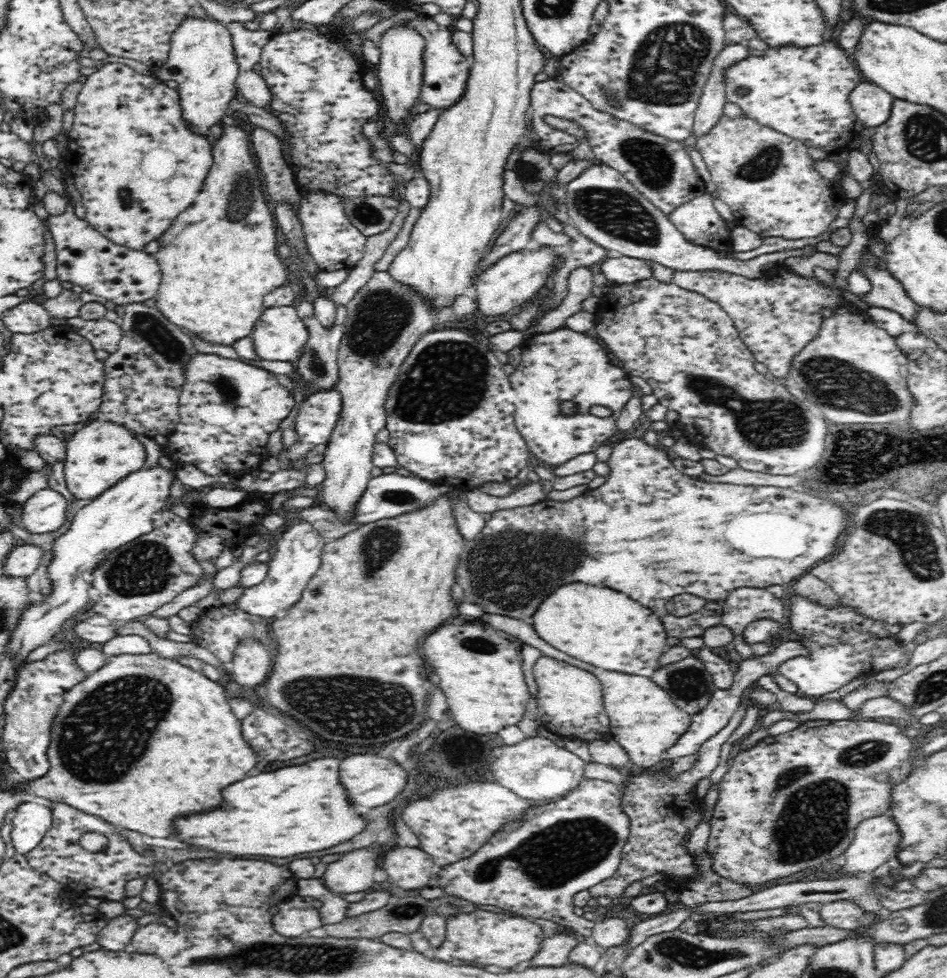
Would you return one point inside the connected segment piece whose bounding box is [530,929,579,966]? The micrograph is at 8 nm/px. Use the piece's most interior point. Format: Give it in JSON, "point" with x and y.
{"point":[555,950]}

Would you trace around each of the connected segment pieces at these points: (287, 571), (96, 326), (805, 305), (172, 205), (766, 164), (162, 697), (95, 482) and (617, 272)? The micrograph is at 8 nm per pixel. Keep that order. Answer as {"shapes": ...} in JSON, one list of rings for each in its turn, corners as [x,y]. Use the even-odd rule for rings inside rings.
{"shapes":[[[[298,520],[290,524],[290,528],[282,534],[276,542],[276,552],[267,562],[269,565],[267,577],[256,586],[245,588],[240,598],[235,602],[238,608],[248,614],[264,617],[274,617],[278,610],[288,610],[296,604],[302,596],[310,579],[317,574],[321,564],[320,552],[326,540],[314,530],[311,523]]],[[[80,316],[68,319],[67,326],[75,334],[89,340],[95,350],[106,350],[112,354],[123,337],[120,322],[110,322],[104,317],[99,320],[84,320]]],[[[784,264],[767,270],[758,279],[724,272],[676,271],[673,284],[717,302],[733,320],[738,335],[755,360],[765,364],[779,379],[788,378],[794,357],[818,336],[824,322],[822,311],[834,312],[843,304],[839,290],[824,286],[815,276],[799,276]]],[[[106,63],[98,71],[84,78],[84,84],[80,90],[74,107],[74,121],[72,130],[67,136],[67,155],[64,158],[66,172],[71,182],[80,193],[81,204],[85,208],[85,219],[118,246],[130,248],[130,250],[142,251],[150,241],[158,240],[166,229],[172,225],[173,220],[198,198],[198,192],[204,184],[204,178],[212,166],[211,145],[205,135],[194,132],[189,127],[189,122],[183,117],[179,91],[168,87],[162,79],[154,74],[144,75],[134,71],[124,63]]],[[[723,114],[708,134],[693,140],[693,145],[706,162],[711,179],[717,186],[714,195],[728,204],[735,218],[742,219],[742,227],[762,238],[816,238],[827,232],[832,222],[838,218],[840,207],[846,203],[847,197],[842,187],[834,180],[825,179],[814,168],[807,145],[770,127],[762,126],[747,116],[730,118]]],[[[154,652],[148,654],[114,654],[106,655],[106,664],[92,673],[87,673],[82,682],[72,686],[68,692],[62,694],[62,706],[58,708],[51,727],[51,740],[47,749],[50,769],[48,773],[34,780],[17,782],[10,786],[13,792],[26,791],[28,795],[40,797],[42,801],[52,801],[52,803],[66,804],[73,809],[78,809],[86,814],[96,815],[104,818],[110,824],[122,826],[126,830],[136,830],[154,838],[168,838],[174,834],[172,820],[176,816],[186,816],[192,812],[204,812],[204,810],[214,810],[222,804],[222,788],[228,784],[234,784],[256,766],[256,754],[254,750],[244,742],[242,730],[240,730],[241,720],[234,715],[232,707],[228,704],[228,698],[224,693],[224,688],[217,682],[206,678],[202,673],[192,670],[185,664],[180,664],[176,659],[160,657]]],[[[100,417],[65,440],[67,455],[63,463],[66,484],[71,494],[80,500],[95,499],[128,474],[140,470],[146,462],[147,454],[137,435],[123,424]]],[[[623,255],[619,258],[612,256],[608,260],[604,260],[601,273],[610,284],[616,285],[633,284],[654,278],[654,270],[650,267],[650,262]]]]}

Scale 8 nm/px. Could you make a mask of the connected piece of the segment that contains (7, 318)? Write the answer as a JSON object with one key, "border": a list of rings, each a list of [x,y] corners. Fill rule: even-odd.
{"border":[[[20,302],[1,315],[2,322],[10,332],[32,334],[50,328],[51,315],[42,303]]]}

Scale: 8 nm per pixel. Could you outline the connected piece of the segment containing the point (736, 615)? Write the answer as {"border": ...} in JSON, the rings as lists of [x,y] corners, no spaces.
{"border":[[[742,587],[731,590],[721,607],[721,624],[730,627],[735,635],[743,634],[750,622],[760,618],[773,618],[776,622],[787,622],[788,619],[782,599],[766,588]]]}

